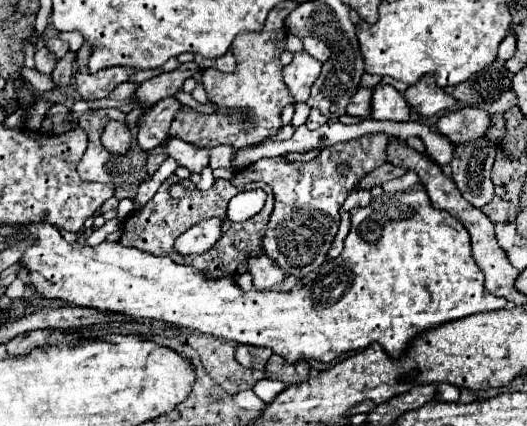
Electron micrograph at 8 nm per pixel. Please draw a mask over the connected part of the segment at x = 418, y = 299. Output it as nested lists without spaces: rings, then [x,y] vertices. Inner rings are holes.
[[[421,183],[413,185],[411,189],[407,191],[401,191],[401,193],[383,193],[381,197],[373,197],[373,201],[363,207],[363,209],[353,209],[351,211],[351,231],[349,235],[345,237],[345,249],[343,253],[333,259],[331,263],[323,263],[319,269],[315,269],[305,281],[303,281],[303,287],[297,289],[297,291],[259,291],[259,289],[251,289],[247,293],[243,293],[243,289],[239,289],[239,285],[235,285],[233,279],[217,279],[217,281],[207,281],[203,277],[201,271],[197,271],[195,267],[191,265],[179,265],[175,261],[171,261],[169,257],[159,257],[159,255],[153,255],[153,253],[147,253],[147,251],[141,251],[141,249],[135,249],[135,247],[123,247],[121,243],[111,243],[111,241],[103,241],[99,243],[97,247],[79,247],[79,245],[67,245],[67,241],[61,237],[59,229],[55,229],[53,225],[47,225],[47,223],[29,223],[21,229],[17,229],[17,239],[25,239],[33,235],[35,237],[35,243],[25,251],[25,255],[21,257],[21,263],[29,269],[31,273],[31,279],[29,283],[43,295],[43,297],[49,297],[49,299],[63,299],[67,301],[69,305],[79,305],[79,307],[93,307],[93,309],[99,309],[99,311],[113,311],[113,313],[123,313],[127,317],[133,317],[133,319],[155,319],[155,321],[163,321],[163,323],[169,323],[169,325],[179,325],[179,327],[189,327],[189,329],[195,329],[199,333],[207,333],[207,335],[213,335],[213,337],[221,337],[221,339],[233,339],[237,343],[245,343],[245,345],[255,345],[255,347],[269,347],[273,349],[273,353],[285,357],[287,361],[295,363],[295,361],[319,361],[319,363],[331,363],[337,355],[341,353],[347,353],[347,351],[361,351],[365,347],[369,347],[371,343],[379,343],[387,353],[389,357],[393,359],[399,359],[407,349],[409,345],[413,343],[413,339],[425,331],[429,331],[431,327],[435,325],[443,325],[443,323],[449,323],[449,321],[455,321],[455,319],[463,319],[467,315],[473,315],[473,313],[483,313],[483,311],[499,311],[499,309],[505,309],[507,305],[507,299],[503,297],[495,297],[491,295],[489,291],[485,291],[483,287],[483,273],[481,269],[477,267],[473,255],[471,255],[471,243],[469,243],[469,233],[467,229],[453,217],[449,215],[447,211],[437,211],[431,207],[429,203],[429,197],[423,189]]]

